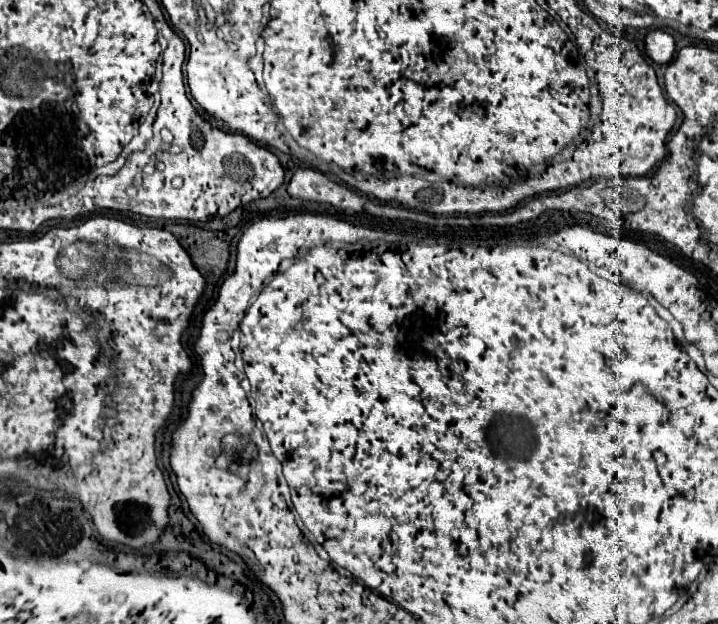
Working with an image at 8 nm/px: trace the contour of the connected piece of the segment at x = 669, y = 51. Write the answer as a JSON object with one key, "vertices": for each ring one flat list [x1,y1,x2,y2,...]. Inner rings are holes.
{"vertices":[[652,30,644,38,646,54,656,62,656,64,668,64,674,54,674,38,662,30]]}

